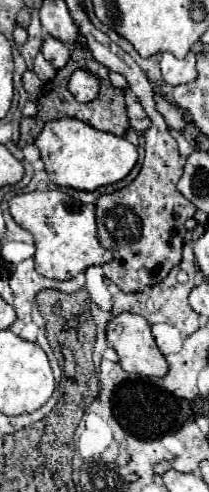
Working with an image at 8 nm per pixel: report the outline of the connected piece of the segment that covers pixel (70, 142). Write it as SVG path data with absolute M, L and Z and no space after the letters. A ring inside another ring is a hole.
M71 117L49 121L35 139L35 145L41 151L49 179L59 187L73 187L79 191L95 191L97 187L117 183L137 163L137 147L127 141L127 137L97 131L91 125Z

